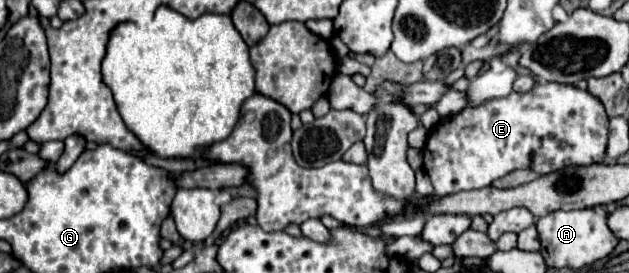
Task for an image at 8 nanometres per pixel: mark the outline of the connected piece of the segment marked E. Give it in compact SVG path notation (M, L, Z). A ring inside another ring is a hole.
M560 82L536 84L526 94L512 92L504 98L492 98L480 106L468 106L450 120L446 118L436 124L436 130L432 128L424 146L424 170L434 184L434 192L444 196L460 190L486 188L496 178L520 168L532 168L538 176L544 176L564 166L600 164L606 158L608 146L608 124L604 120L610 120L604 104L588 90Z

